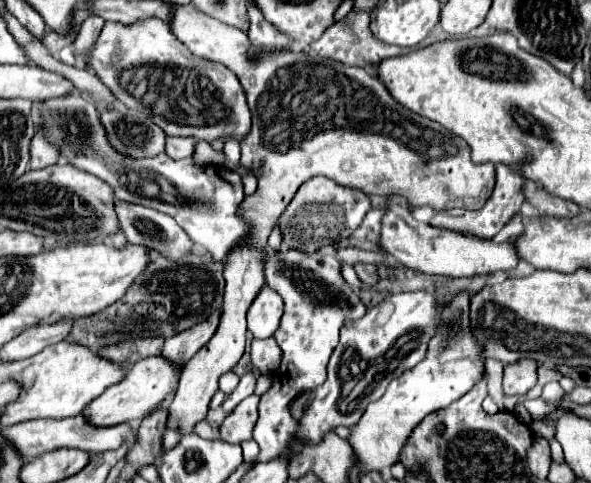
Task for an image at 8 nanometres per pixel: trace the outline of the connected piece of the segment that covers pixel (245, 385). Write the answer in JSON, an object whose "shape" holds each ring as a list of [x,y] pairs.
{"shape":[[[253,372],[241,376],[239,386],[237,386],[237,388],[225,398],[225,402],[223,402],[223,410],[225,410],[225,414],[229,414],[241,400],[245,400],[247,396],[253,394],[253,390],[255,390],[255,380],[257,380],[257,376],[255,376]]]}

